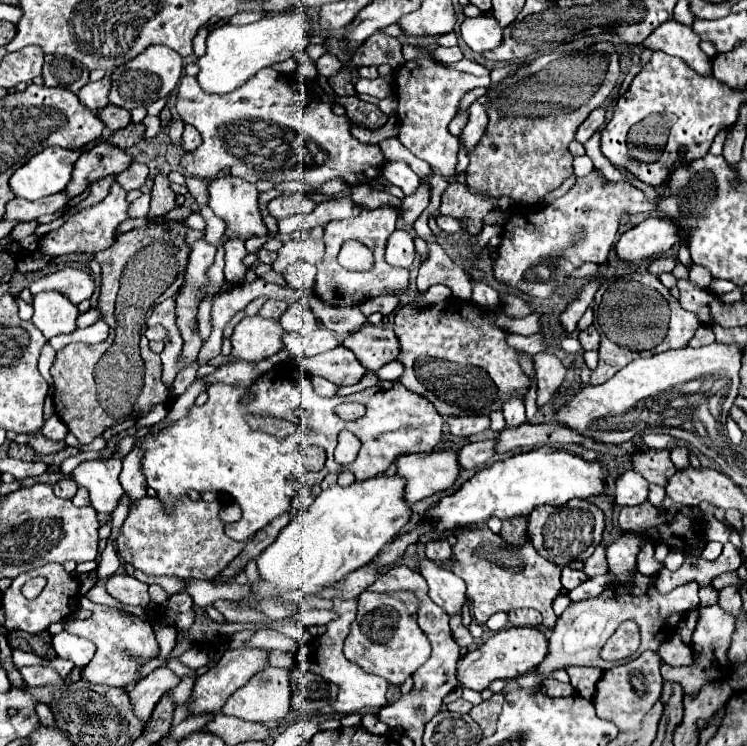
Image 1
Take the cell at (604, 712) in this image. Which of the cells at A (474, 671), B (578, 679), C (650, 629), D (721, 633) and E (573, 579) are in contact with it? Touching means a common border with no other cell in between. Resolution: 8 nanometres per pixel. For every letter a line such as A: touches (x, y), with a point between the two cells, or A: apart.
A: apart
B: touches (595, 685)
C: touches (630, 660)
D: touches (661, 673)
E: apart

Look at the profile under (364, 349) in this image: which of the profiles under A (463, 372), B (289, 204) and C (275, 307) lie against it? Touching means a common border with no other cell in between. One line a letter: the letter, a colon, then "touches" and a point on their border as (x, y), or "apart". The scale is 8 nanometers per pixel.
A: touches (397, 340)
B: apart
C: apart

